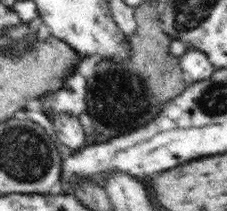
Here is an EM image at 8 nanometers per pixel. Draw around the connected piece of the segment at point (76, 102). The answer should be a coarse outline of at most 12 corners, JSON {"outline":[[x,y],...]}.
{"outline":[[75,70],[43,100],[49,114],[86,113],[87,83]]}

